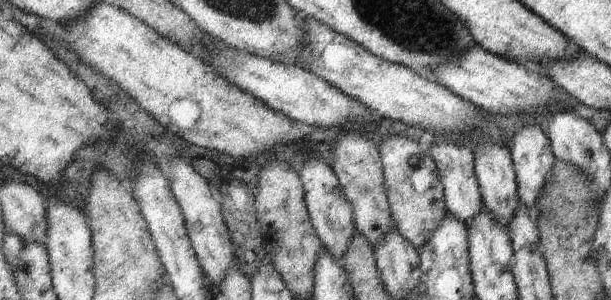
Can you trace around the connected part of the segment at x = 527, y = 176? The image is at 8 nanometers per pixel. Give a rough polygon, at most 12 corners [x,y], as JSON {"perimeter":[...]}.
{"perimeter":[[536,126],[515,133],[509,153],[517,198],[530,214],[555,161]]}

